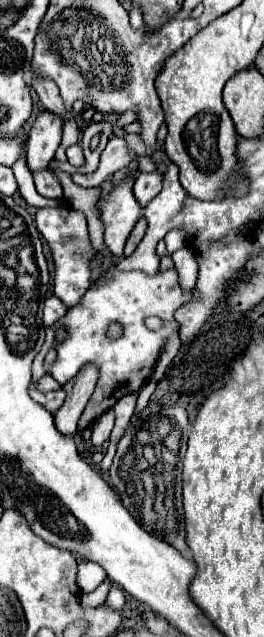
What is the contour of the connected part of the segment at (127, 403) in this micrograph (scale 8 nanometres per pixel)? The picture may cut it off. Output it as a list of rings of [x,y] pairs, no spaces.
[[[129,393],[125,397],[121,397],[115,405],[113,405],[113,411],[115,411],[115,427],[111,431],[111,439],[109,441],[119,441],[123,431],[127,429],[129,421],[131,421],[131,415],[135,411],[135,401],[137,401],[137,393]]]

